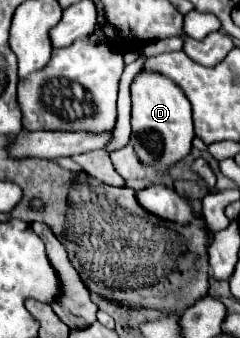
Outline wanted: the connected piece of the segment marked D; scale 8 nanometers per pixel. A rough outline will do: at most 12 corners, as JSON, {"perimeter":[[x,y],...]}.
{"perimeter":[[140,70],[130,142],[164,172],[194,138],[192,108],[168,76]]}

